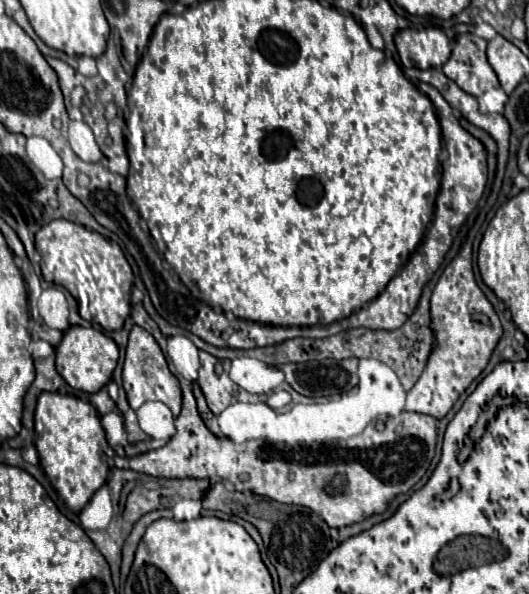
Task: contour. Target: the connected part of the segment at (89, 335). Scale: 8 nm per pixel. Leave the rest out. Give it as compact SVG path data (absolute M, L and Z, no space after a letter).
M70 327L64 331L64 339L56 347L56 369L64 381L78 391L98 393L112 377L118 363L118 345L112 337L93 327Z

